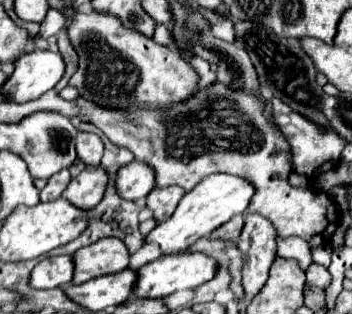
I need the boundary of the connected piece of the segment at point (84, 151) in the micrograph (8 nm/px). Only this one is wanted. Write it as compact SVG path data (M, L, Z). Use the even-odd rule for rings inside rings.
M78 132L76 152L78 152L78 158L80 158L86 166L98 166L100 160L102 160L104 144L102 144L100 136L96 136L96 134L92 134L92 132Z

